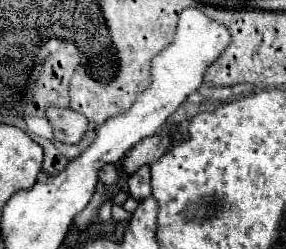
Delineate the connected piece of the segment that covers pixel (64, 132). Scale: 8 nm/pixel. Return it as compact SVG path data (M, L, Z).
M47 107L45 117L53 127L53 139L61 143L77 143L87 131L87 119L85 115L73 111L73 109L61 109L61 107Z

